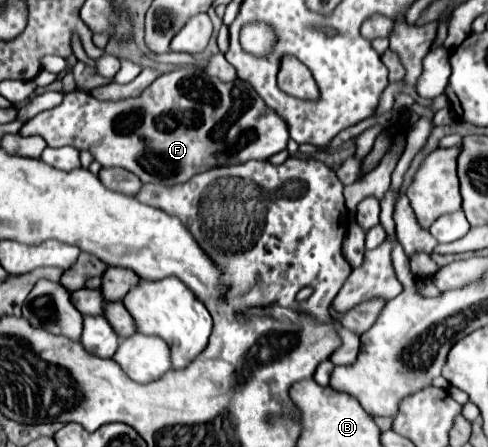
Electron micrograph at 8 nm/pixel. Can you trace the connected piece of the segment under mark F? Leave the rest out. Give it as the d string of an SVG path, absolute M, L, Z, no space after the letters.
M200 67L174 69L170 73L164 73L140 97L122 99L116 103L98 101L84 91L66 93L64 101L58 107L42 111L26 121L20 129L20 135L40 135L50 147L70 145L78 151L90 151L102 167L122 167L134 173L142 183L158 185L186 183L196 173L222 165L234 165L238 161L266 161L274 153L284 151L290 139L286 123L282 123L282 119L278 119L274 111L264 107L262 99L254 95L254 89L248 83L242 83L240 79L236 79L234 83L222 83L220 79L210 79L210 75L206 75Z

